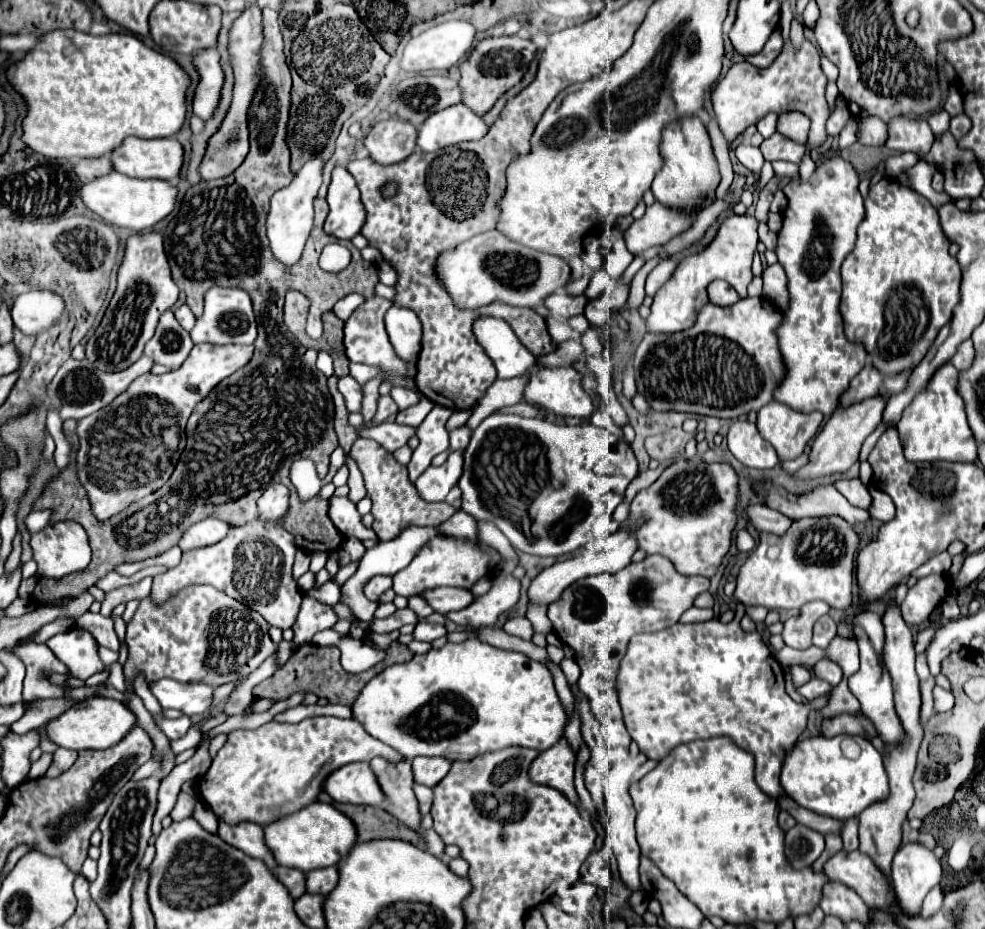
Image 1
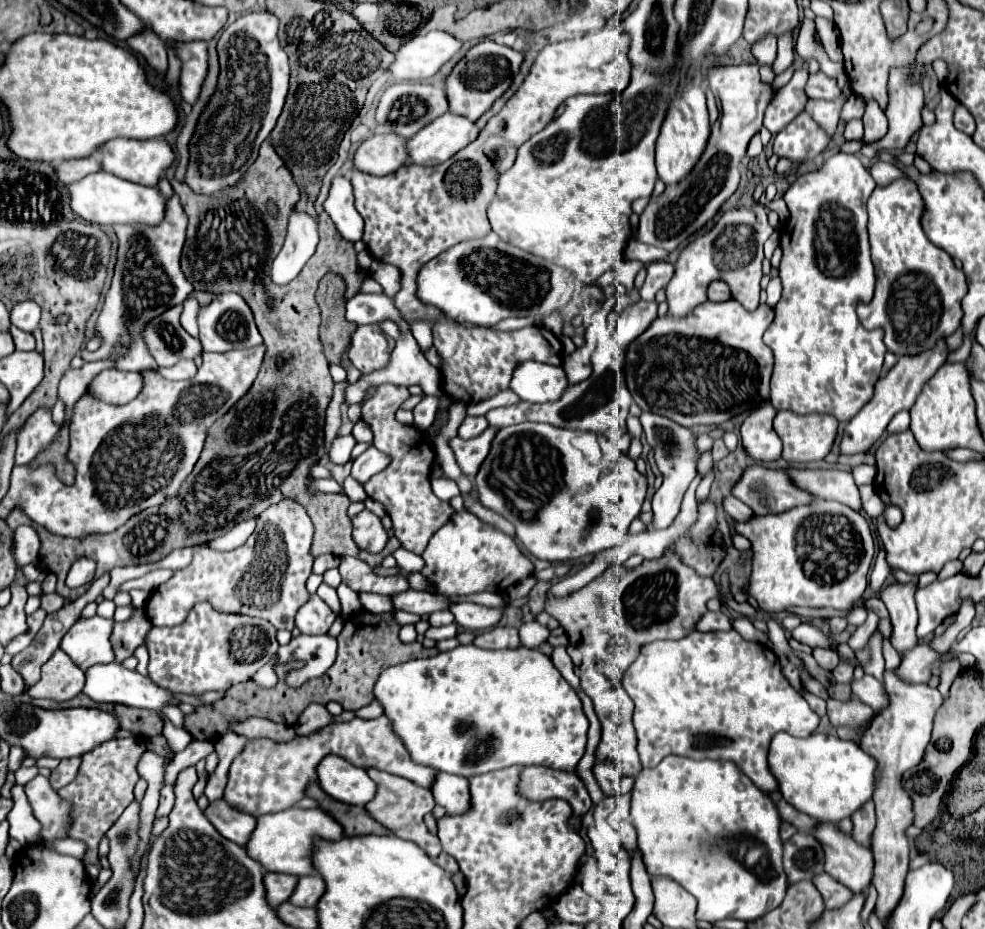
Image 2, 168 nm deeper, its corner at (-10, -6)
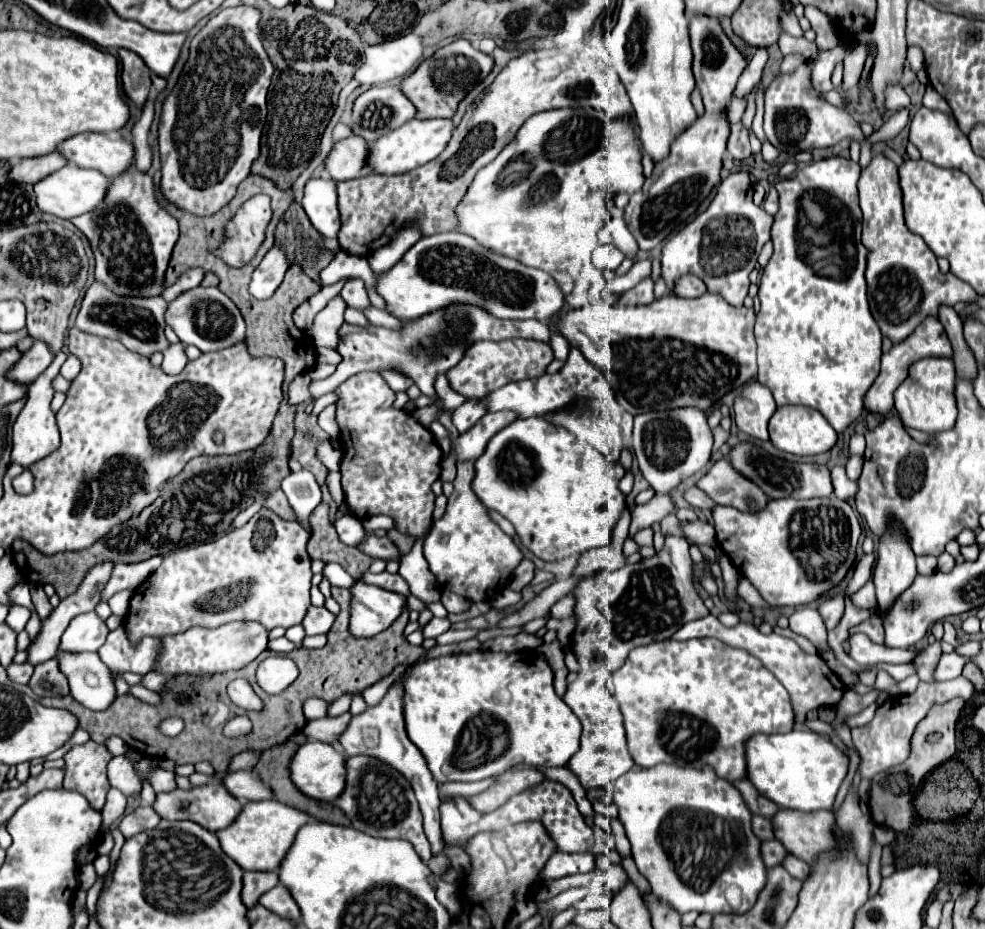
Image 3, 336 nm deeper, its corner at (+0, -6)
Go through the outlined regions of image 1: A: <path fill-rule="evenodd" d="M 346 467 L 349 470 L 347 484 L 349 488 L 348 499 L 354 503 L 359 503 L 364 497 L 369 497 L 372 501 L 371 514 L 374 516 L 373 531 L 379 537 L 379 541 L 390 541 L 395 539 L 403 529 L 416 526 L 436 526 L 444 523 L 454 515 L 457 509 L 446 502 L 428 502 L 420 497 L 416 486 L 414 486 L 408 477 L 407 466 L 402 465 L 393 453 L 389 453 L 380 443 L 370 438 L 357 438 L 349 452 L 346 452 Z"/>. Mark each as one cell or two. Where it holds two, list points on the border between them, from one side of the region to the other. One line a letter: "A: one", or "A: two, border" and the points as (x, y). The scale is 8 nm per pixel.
A: two, border (349, 451), (362, 475), (367, 495)

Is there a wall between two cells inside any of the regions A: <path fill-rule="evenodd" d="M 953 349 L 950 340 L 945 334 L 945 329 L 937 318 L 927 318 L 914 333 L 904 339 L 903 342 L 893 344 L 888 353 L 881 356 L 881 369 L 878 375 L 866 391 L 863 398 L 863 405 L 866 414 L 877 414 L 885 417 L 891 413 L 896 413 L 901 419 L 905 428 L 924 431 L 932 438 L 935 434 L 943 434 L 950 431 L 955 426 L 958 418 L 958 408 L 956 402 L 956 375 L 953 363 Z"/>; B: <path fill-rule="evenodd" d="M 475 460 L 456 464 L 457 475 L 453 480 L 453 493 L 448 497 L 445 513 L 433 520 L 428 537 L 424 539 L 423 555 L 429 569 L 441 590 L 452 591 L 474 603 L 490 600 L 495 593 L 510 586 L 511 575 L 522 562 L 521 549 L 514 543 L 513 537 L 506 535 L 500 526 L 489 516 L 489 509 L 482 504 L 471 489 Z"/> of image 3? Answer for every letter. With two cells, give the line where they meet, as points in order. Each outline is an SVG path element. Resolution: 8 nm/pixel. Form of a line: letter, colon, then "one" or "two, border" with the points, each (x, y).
A: two, border (950, 358), (926, 357), (915, 362), (908, 369), (906, 378), (894, 392), (894, 412)
B: one

